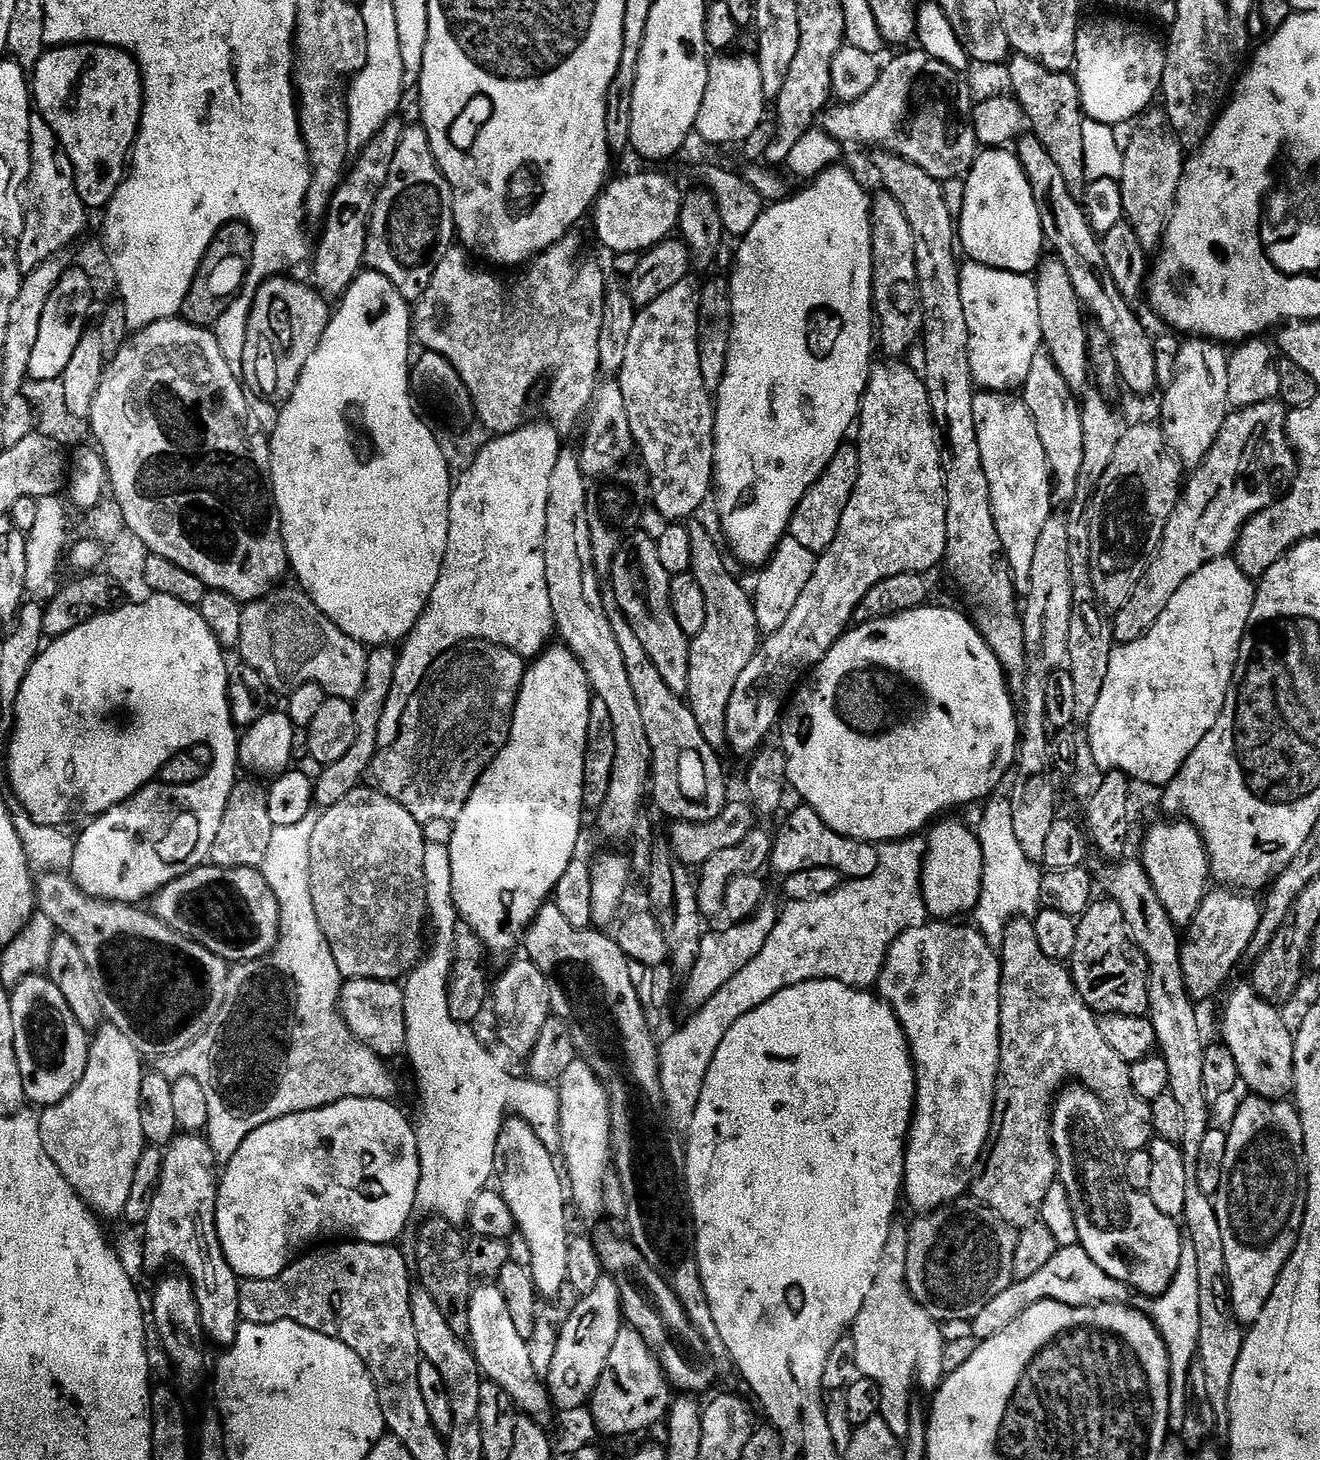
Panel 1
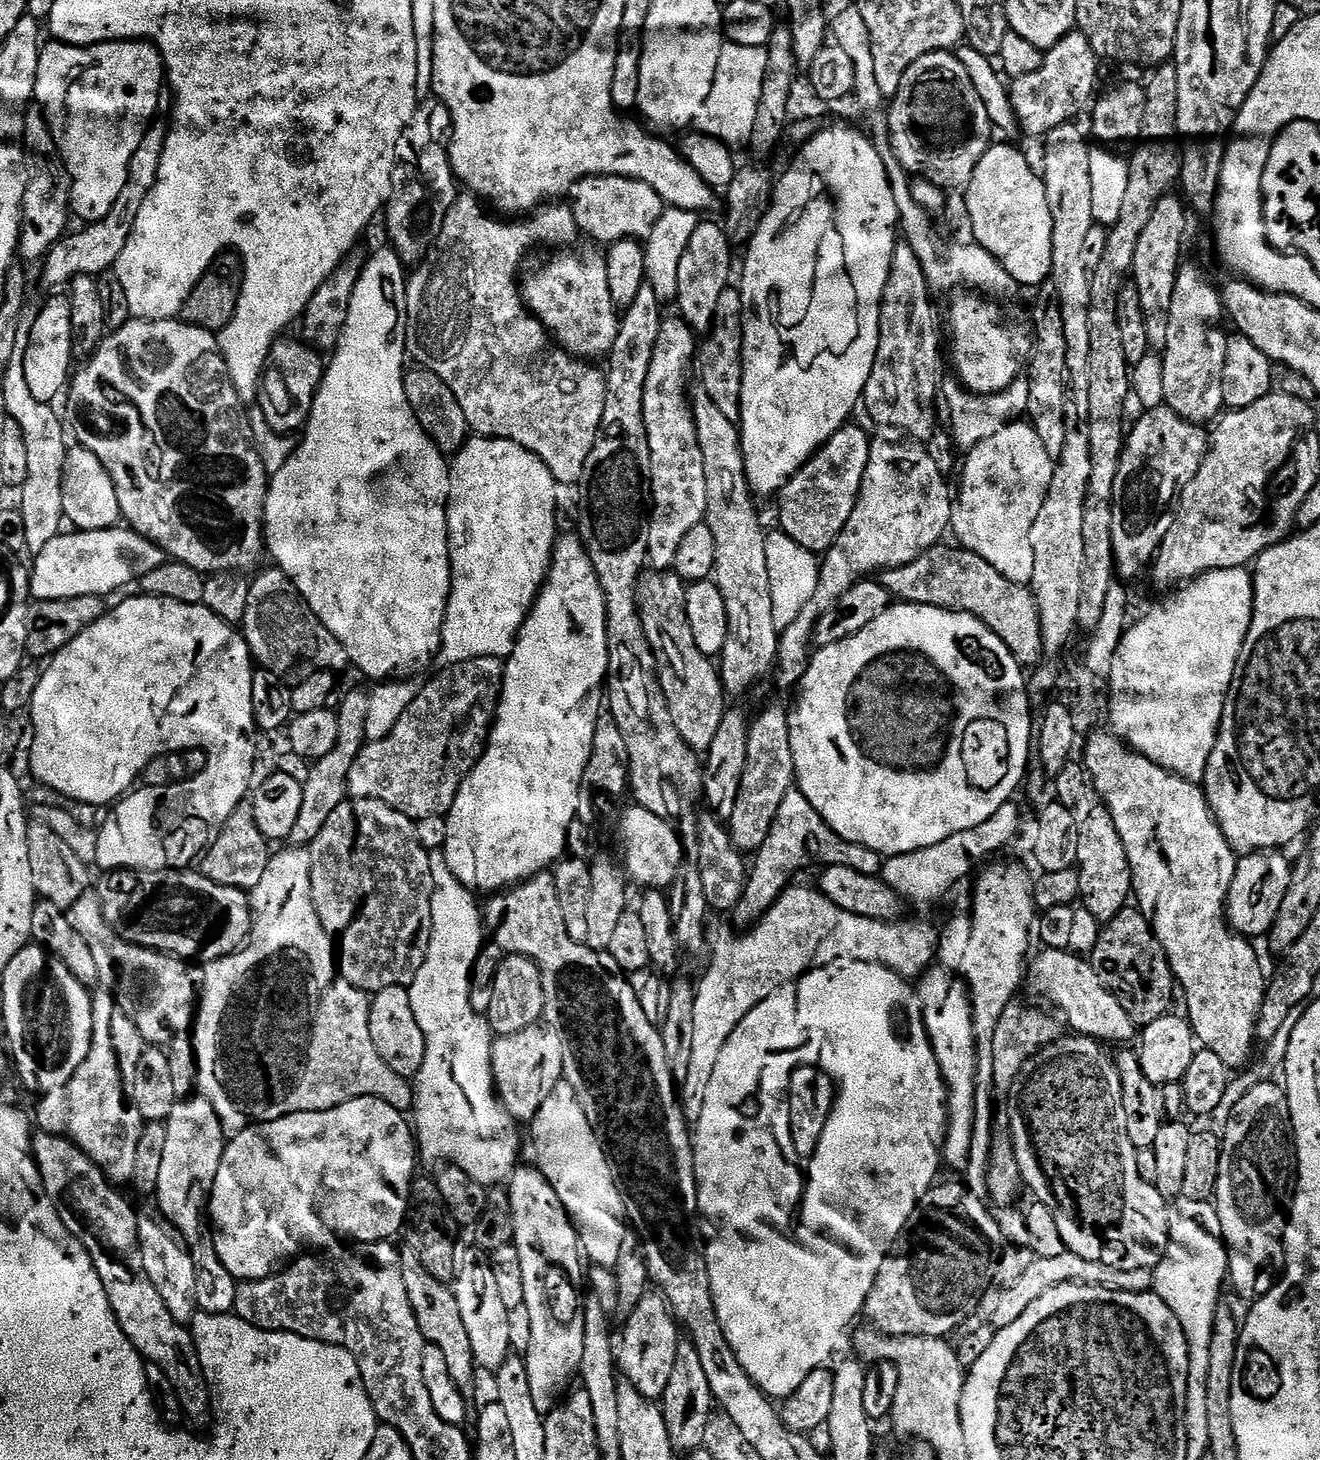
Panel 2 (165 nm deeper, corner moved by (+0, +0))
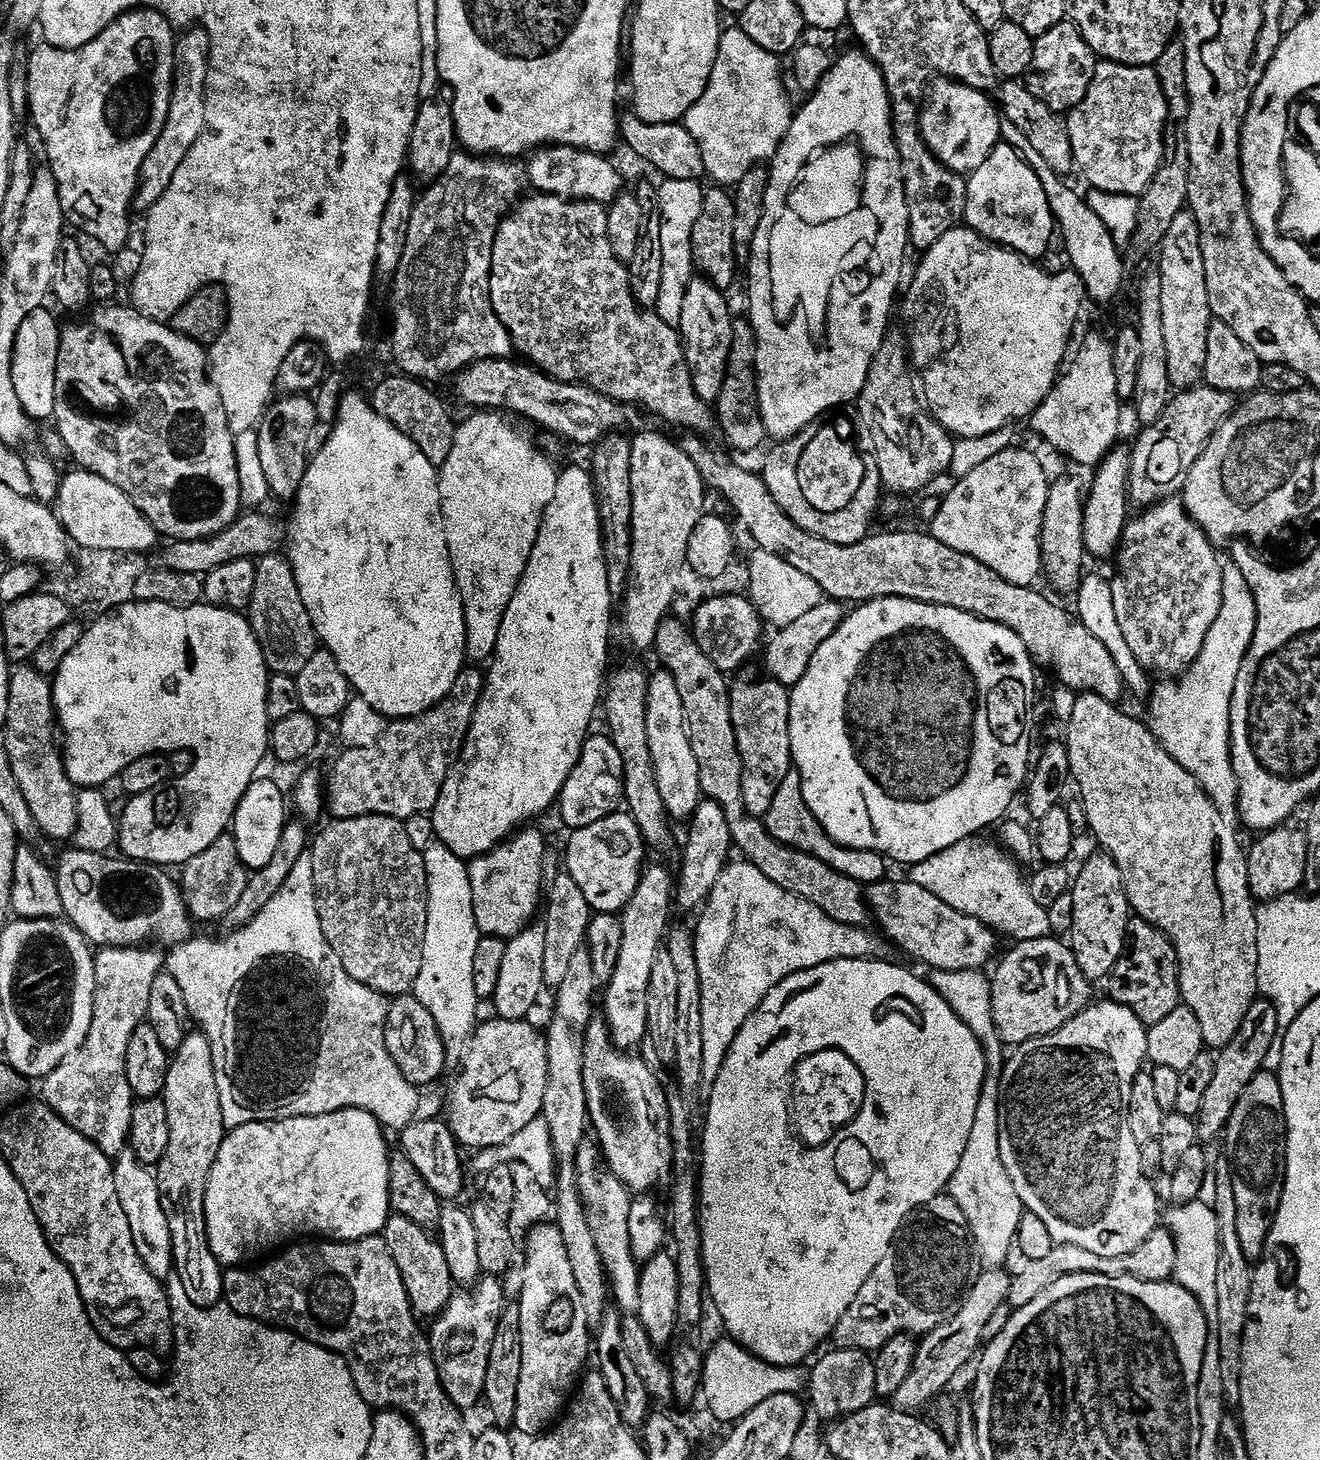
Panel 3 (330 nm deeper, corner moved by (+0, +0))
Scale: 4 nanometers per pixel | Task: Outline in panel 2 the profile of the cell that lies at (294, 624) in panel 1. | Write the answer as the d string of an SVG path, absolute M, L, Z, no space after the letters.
M269 566L256 581L253 579L249 583L248 589L250 590L250 598L246 598L246 614L242 625L242 635L248 643L248 649L252 651L253 661L263 671L273 672L275 676L288 682L291 681L291 676L303 677L306 669L340 674L343 673L344 667L346 669L349 667L350 661L342 642L338 642L338 638L334 638L334 634L330 634L330 630L326 630L326 626L322 626L320 619L308 611L302 594L281 568Z

